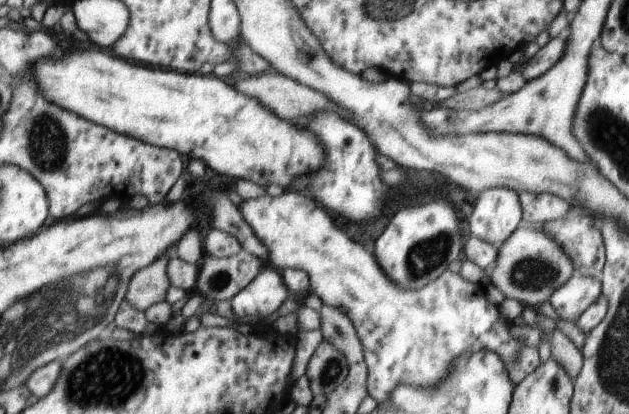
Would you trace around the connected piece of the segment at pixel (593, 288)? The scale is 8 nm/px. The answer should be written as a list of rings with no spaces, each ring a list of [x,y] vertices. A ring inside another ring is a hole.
[[[572,275],[562,287],[552,291],[548,299],[554,313],[561,321],[575,322],[580,314],[598,299],[601,293],[600,280]]]

